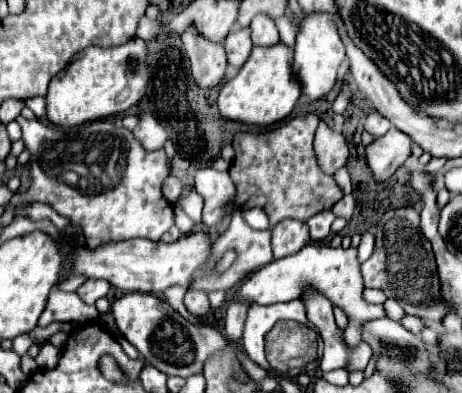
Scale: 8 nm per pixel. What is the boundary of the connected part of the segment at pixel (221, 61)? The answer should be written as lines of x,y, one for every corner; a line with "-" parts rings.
193,29
185,31
181,35
181,41
187,49
189,61
191,61
191,73
197,81
197,85
201,89
211,89
217,87
225,75
225,67
227,67
227,57
225,57
225,49
219,43
211,43
203,37
199,37
197,33
193,33

